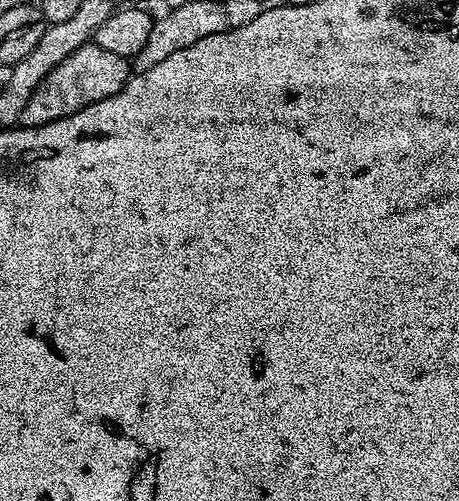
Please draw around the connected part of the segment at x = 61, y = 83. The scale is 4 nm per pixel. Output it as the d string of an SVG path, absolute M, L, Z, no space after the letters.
M94 44L81 46L69 56L65 56L65 60L61 60L29 96L21 115L22 125L40 126L69 116L97 100L105 100L121 92L132 73L128 59L121 57L117 52L109 52L106 48Z

